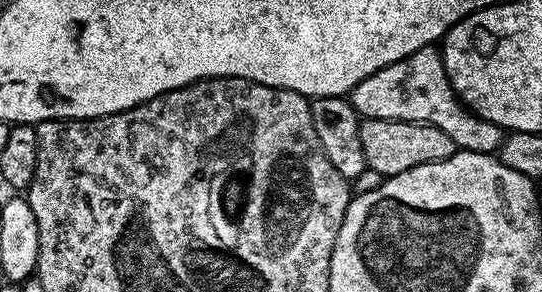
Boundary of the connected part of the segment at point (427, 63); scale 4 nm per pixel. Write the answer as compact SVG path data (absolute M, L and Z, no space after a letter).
M433 46L415 50L415 54L363 78L363 82L356 84L352 90L351 103L358 117L366 120L383 118L435 126L443 130L443 134L451 134L451 142L455 142L462 152L493 154L501 147L501 127L495 122L487 122L482 116L476 116L458 100L447 78L440 51Z

